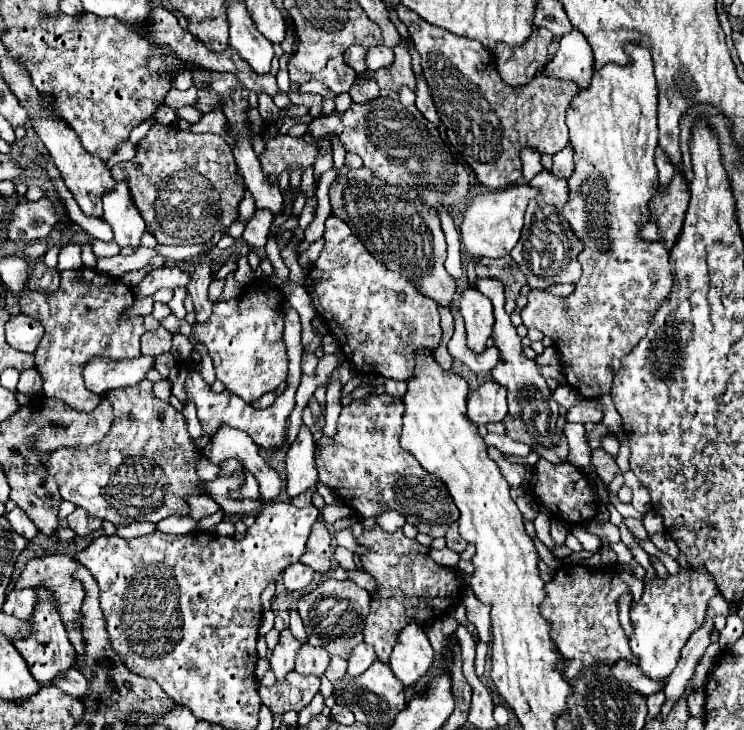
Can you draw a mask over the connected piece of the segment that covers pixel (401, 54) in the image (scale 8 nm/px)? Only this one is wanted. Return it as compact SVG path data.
M401 41L401 45L395 47L395 63L389 69L379 69L375 73L359 75L355 81L375 79L379 89L389 89L393 93L399 93L399 89L409 87L411 91L417 91L415 75L411 69L411 55L407 53L407 45Z

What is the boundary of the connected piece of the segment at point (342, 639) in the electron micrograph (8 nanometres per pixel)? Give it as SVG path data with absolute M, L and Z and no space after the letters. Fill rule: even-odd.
M327 579L315 591L301 597L295 609L301 615L303 625L307 629L307 643L309 645L319 645L329 655L337 655L341 659L347 659L349 651L359 641L363 641L363 621L369 613L369 603L371 603L371 595L365 589L361 589L359 585L355 585L353 581Z

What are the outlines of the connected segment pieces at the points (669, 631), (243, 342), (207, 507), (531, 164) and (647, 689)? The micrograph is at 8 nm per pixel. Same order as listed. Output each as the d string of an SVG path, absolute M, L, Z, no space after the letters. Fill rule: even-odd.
M681 567L677 575L669 575L667 579L655 577L645 583L641 599L631 605L633 633L629 635L629 645L639 657L639 667L647 677L667 679L671 675L671 669L675 669L687 637L691 637L691 633L703 625L709 599L719 593L721 591L715 585L711 573L707 573L707 569L695 567Z
M261 277L257 281L265 281L265 283L251 283L235 299L215 303L211 317L205 323L193 323L191 337L189 337L191 345L203 343L207 347L207 353L213 359L215 375L219 381L223 381L225 389L229 393L239 395L247 403L251 403L253 399L259 399L261 395L265 395L269 391L275 391L287 379L287 363L289 363L287 349L283 343L283 317L285 317L285 313L279 307L277 289L273 285L269 285L269 281L265 277Z
M207 495L187 497L187 505L191 505L191 517L195 521L203 519L205 515L213 515L215 511L219 511L219 505L211 497L207 497Z
M523 149L521 151L521 163L523 163L523 179L529 183L537 173L543 171L539 153L535 149Z
M617 661L613 665L613 673L619 681L627 681L635 691L643 693L645 697L663 689L663 681L657 683L657 681L651 681L651 679L643 677L643 673L639 673L639 667L635 667L629 661Z

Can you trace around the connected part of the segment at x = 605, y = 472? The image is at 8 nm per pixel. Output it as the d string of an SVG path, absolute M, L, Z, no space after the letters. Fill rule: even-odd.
M595 449L593 451L591 463L595 465L597 475L603 479L603 483L611 483L613 477L619 473L619 467L617 467L615 459L607 451L603 451L603 449Z

